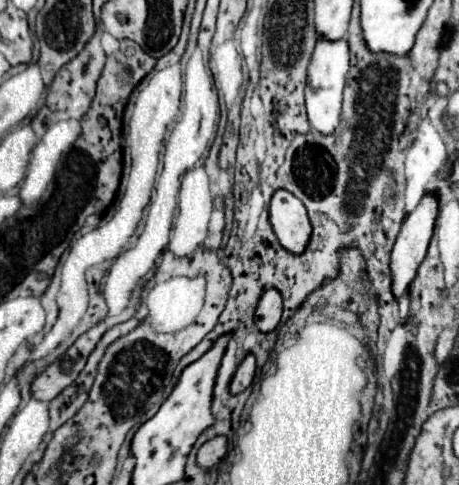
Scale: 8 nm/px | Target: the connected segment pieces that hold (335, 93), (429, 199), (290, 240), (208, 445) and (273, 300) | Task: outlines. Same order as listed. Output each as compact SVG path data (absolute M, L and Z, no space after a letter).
M323 38L317 40L309 72L307 72L307 88L305 88L305 104L307 104L307 118L313 130L321 134L331 134L339 126L341 116L341 98L345 76L349 72L349 46L345 40L327 42Z
M423 196L419 206L405 218L403 226L401 226L401 232L397 236L397 242L393 246L393 252L391 252L391 276L393 276L393 284L391 284L391 292L395 298L401 298L409 284L413 282L413 278L417 276L417 268L419 264L423 262L425 254L427 254L427 246L429 246L429 240L433 236L433 226L435 226L435 220L437 220L437 198L435 196Z
M277 190L271 198L269 220L281 246L291 254L303 254L311 238L311 222L303 202L287 190Z
M215 436L213 440L205 442L199 452L197 452L197 464L201 468L213 468L219 464L219 460L227 454L227 438L225 436Z
M273 288L265 290L257 312L255 312L255 324L261 332L271 332L277 328L277 324L281 322L281 314L283 314L283 306L281 306L281 294Z

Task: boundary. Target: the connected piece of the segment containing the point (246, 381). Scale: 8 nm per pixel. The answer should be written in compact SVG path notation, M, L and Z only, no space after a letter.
M247 354L231 380L231 394L239 394L239 392L247 390L253 382L253 376L255 376L255 356Z

